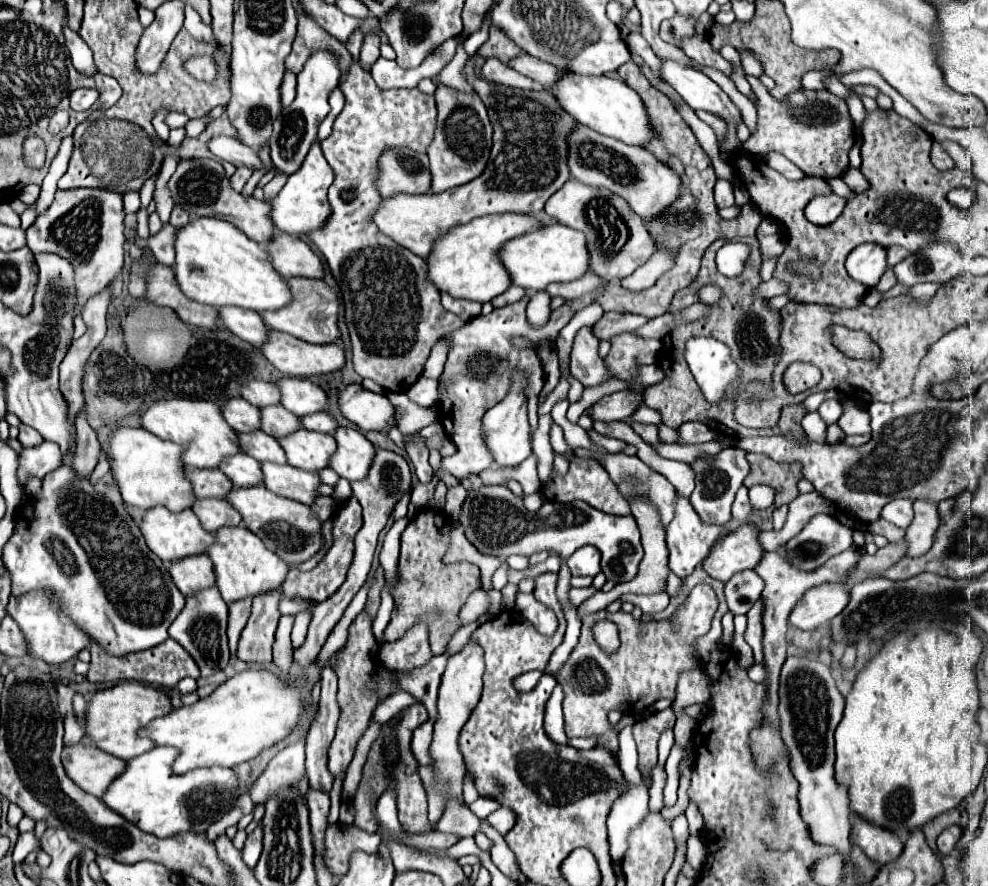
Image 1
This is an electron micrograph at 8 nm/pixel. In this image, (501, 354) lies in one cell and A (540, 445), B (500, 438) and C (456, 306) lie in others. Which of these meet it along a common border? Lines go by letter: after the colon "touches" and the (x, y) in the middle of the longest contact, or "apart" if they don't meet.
A: touches (537, 425)
B: touches (497, 403)
C: touches (474, 317)

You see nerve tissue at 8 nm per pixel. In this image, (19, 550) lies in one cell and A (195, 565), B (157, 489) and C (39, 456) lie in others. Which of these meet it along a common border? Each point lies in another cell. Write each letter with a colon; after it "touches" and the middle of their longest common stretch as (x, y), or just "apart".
A: touches (173, 581)
B: touches (123, 502)
C: touches (51, 471)

